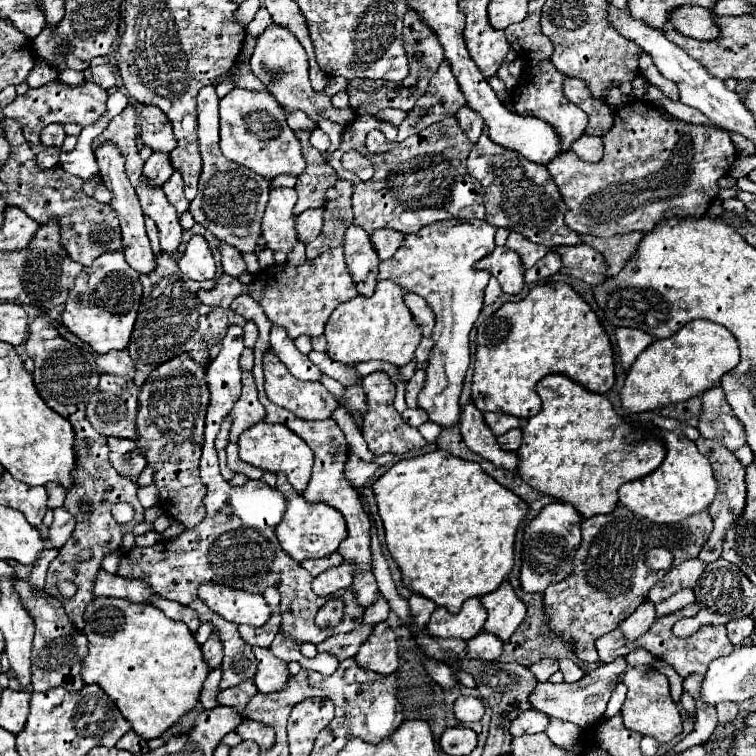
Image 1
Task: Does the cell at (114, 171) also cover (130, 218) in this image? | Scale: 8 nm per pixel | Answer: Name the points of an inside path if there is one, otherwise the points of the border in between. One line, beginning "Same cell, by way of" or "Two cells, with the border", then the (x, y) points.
Same cell, by way of (123, 195)

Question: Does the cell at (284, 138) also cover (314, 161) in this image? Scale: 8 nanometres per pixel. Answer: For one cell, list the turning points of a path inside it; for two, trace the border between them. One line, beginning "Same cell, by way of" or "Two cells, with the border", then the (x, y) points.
Two cells, with the border (296, 133), (296, 138), (298, 138), (298, 140), (300, 141), (302, 147), (302, 154), (306, 163), (304, 171), (297, 177)

